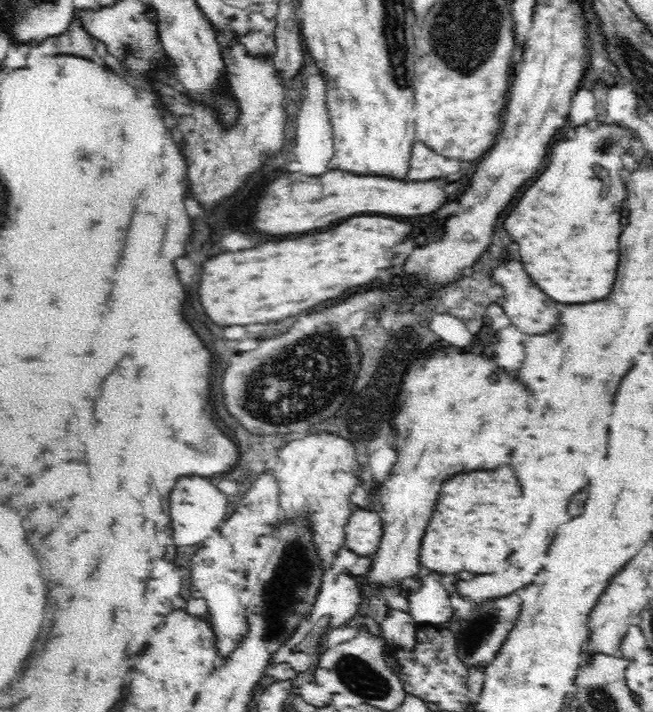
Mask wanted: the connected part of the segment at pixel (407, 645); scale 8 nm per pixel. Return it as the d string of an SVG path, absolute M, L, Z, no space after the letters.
M389 608L387 615L379 623L381 637L386 646L412 650L416 642L415 631L418 623L407 612Z

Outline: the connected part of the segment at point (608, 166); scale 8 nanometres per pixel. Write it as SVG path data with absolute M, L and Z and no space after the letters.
M601 120L592 125L577 126L570 137L552 143L544 172L522 192L510 214L504 218L504 228L520 246L520 260L524 262L524 270L532 278L532 283L556 302L580 304L610 294L619 262L619 256L614 258L614 236L617 242L621 200L626 197L619 172L623 169L624 154L632 149L633 143L636 144L634 138L637 138L635 132Z

